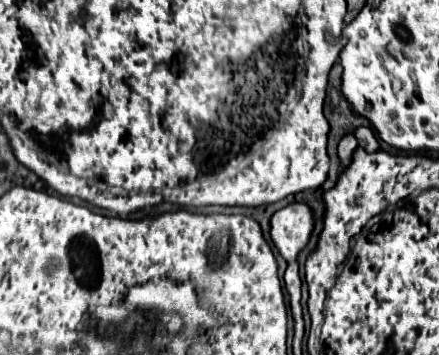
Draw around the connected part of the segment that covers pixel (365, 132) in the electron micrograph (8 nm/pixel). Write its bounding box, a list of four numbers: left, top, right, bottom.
[354,127,378,151]

